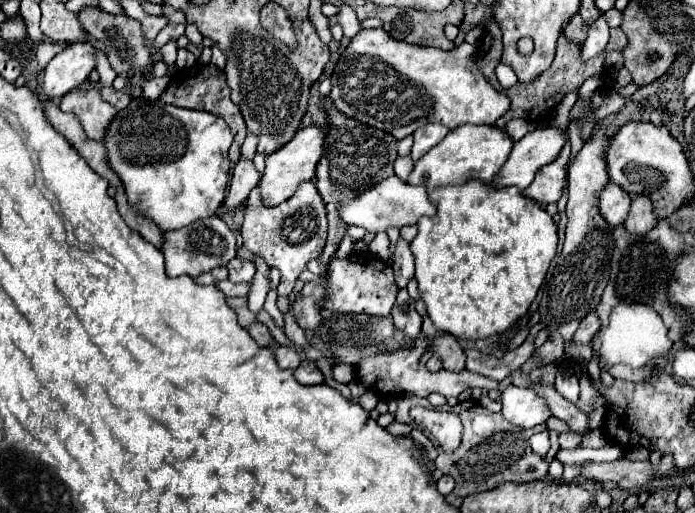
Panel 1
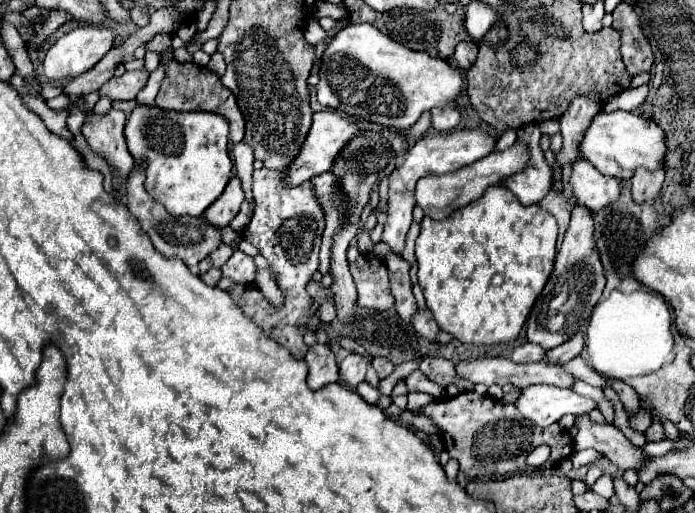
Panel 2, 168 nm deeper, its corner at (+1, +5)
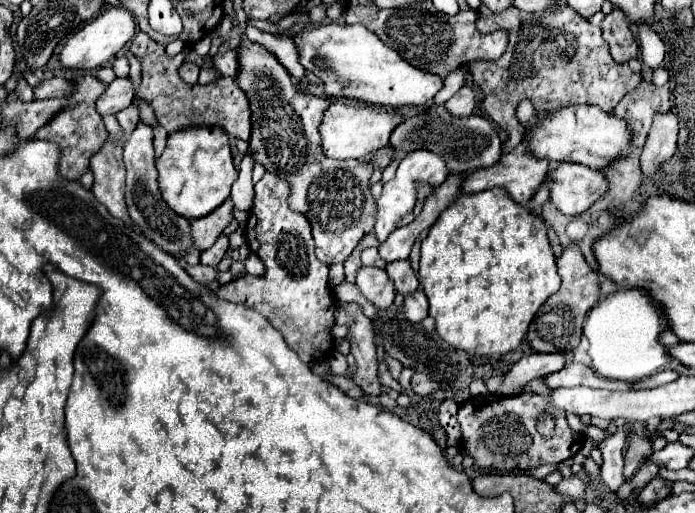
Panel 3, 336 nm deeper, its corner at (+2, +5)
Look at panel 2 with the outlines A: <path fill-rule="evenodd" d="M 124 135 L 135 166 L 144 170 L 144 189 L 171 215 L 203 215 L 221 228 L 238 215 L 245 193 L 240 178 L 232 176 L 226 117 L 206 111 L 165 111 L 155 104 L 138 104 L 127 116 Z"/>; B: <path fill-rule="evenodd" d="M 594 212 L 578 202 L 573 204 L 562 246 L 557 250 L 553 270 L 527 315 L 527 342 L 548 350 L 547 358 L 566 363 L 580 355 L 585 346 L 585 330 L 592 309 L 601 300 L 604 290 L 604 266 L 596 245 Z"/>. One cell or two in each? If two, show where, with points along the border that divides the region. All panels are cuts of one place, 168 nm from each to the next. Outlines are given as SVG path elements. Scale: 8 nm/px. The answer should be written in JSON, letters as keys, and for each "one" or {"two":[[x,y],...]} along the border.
{"A":{"two":[[233,176],[225,184],[221,193],[205,209],[203,214]]},"B":{"two":[[583,329],[579,329],[569,338],[548,350]]}}

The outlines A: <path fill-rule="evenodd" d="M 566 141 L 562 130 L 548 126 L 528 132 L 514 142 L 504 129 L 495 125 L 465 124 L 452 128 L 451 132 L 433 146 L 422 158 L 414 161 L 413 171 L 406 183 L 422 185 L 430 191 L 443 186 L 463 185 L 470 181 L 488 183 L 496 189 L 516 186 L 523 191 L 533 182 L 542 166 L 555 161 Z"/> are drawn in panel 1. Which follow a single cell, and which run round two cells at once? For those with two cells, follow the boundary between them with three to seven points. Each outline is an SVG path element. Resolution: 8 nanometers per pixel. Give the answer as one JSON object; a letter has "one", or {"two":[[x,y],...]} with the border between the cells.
{"A":{"two":[[515,142],[502,163],[489,184]]}}

